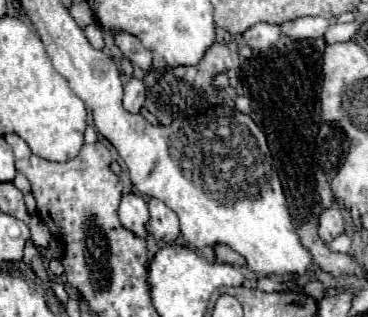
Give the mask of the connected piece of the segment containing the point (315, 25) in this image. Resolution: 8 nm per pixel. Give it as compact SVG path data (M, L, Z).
M301 17L281 25L281 33L291 39L317 39L323 37L325 29L331 25L325 17Z

